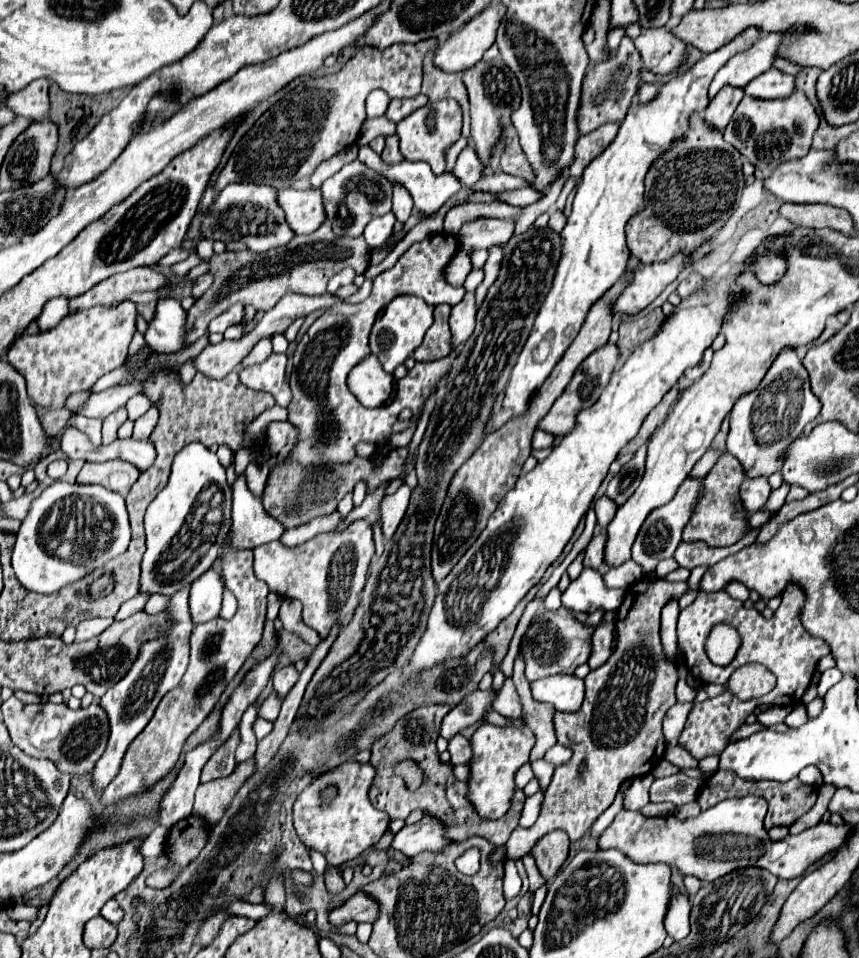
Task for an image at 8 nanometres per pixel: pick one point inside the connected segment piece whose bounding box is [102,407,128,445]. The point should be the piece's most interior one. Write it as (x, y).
(110, 425)

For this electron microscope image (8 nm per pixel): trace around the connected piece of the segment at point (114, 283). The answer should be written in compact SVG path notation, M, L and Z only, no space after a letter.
M136 267L126 273L118 273L108 277L106 281L100 281L90 291L82 293L80 297L68 299L70 313L78 313L82 309L90 309L94 305L102 307L116 307L132 293L142 293L150 289L160 289L168 285L168 279L164 273L158 271L158 267Z

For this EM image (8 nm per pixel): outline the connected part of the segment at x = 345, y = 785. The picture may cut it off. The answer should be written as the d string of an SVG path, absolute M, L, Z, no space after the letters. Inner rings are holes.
M346 761L338 765L336 769L320 775L312 781L296 799L294 803L294 829L304 843L306 849L320 851L328 865L340 865L348 859L354 859L364 849L374 845L378 841L388 825L388 813L376 809L370 803L370 787L374 783L376 769L370 763L358 763L358 761ZM328 783L338 785L338 797L332 801L320 799L320 789Z

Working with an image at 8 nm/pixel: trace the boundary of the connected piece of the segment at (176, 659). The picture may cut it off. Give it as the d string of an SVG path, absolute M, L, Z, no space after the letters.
M188 587L180 589L178 593L172 595L168 613L174 621L172 631L164 639L146 641L144 649L140 649L140 657L136 659L136 665L132 665L128 675L124 679L120 679L112 689L108 689L108 693L100 699L100 707L106 711L108 721L110 721L110 737L108 737L108 747L106 747L104 755L96 761L94 771L92 771L92 789L96 793L104 791L104 787L108 787L108 783L116 777L116 773L120 769L120 761L122 761L128 745L148 725L160 699L180 683L180 679L186 671L188 653L190 653L188 641L190 641L190 631L192 631L192 621L190 621L190 613L188 613Z

